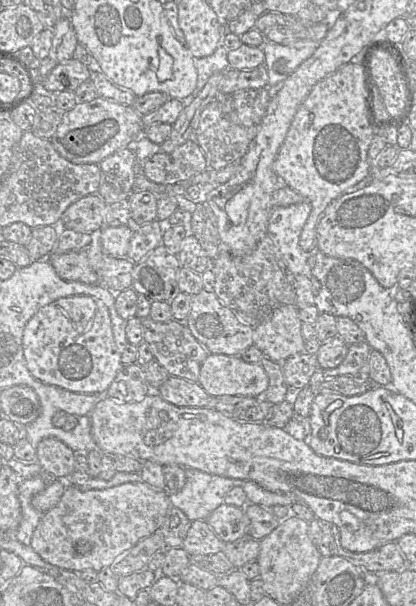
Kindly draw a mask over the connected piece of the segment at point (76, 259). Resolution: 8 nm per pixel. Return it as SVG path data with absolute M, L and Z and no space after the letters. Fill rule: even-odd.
M86 249L62 254L51 253L48 261L60 278L88 285L99 284L99 278L89 263Z

